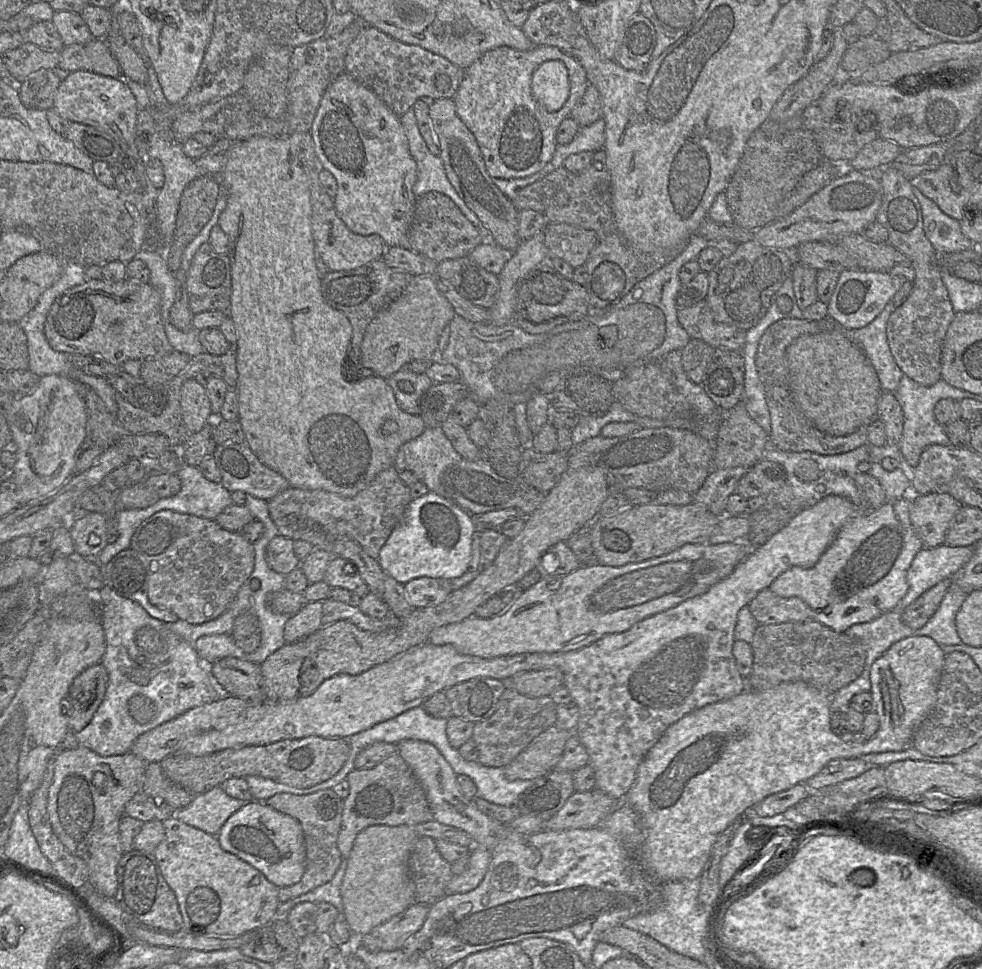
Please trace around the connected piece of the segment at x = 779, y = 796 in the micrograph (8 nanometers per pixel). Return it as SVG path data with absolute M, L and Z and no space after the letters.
M797 784L793 787L771 794L754 804L751 809L759 816L774 816L783 814L788 808L795 806L809 795L806 784Z

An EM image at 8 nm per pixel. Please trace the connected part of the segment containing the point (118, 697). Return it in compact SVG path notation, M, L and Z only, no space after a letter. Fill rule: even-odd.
M246 494L245 506L252 513L254 519L259 520L264 525L264 532L253 543L255 559L252 573L239 588L229 607L217 618L202 624L190 624L181 619L174 623L165 623L151 617L139 603L120 596L108 585L104 585L95 595L95 606L104 630L106 644L101 663L108 673L108 683L104 699L91 721L81 731L75 732L80 745L101 756L120 755L130 752L136 739L145 732L176 718L192 708L211 703L223 695L228 695L221 691L210 672L209 666L214 662L225 657L235 657L261 664L269 655L286 644L284 626L292 615L273 613L267 604L267 597L270 593L285 588L285 576L272 570L265 558L266 547L278 535L278 530L270 517L266 500ZM244 612L251 612L257 616L261 626L260 646L252 653L245 653L239 648L232 636L234 620Z

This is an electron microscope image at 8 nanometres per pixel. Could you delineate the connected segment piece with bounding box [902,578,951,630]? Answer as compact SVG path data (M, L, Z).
M950 578L944 579L924 592L905 608L902 622L914 630L922 628L937 611L950 584Z

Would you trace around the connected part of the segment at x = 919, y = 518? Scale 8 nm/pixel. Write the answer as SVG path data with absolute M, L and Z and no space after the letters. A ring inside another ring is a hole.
M946 492L910 495L911 525L927 548L945 543L946 533L962 504Z

